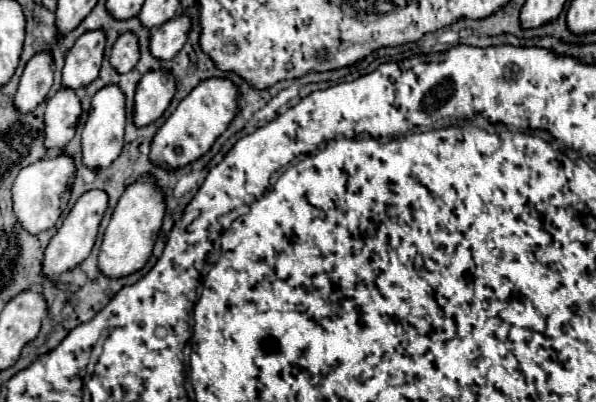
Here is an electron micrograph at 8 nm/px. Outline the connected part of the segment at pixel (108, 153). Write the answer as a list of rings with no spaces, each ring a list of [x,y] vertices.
[[[109,84],[101,88],[91,102],[89,118],[83,128],[83,164],[89,168],[105,168],[109,166],[117,156],[119,150],[123,148],[123,134],[125,134],[125,122],[127,122],[127,112],[125,112],[125,96],[117,84]]]

